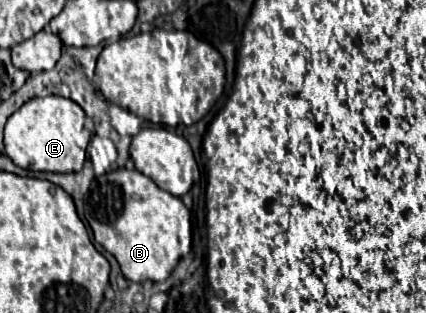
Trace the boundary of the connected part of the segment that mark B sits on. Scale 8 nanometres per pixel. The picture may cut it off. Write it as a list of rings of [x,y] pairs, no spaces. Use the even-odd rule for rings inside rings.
[[[117,169],[109,171],[101,177],[95,177],[91,183],[89,193],[85,195],[85,219],[89,227],[93,229],[93,237],[97,243],[101,243],[121,265],[123,275],[129,281],[143,283],[143,281],[155,281],[161,283],[165,281],[171,271],[177,267],[177,263],[186,257],[192,249],[193,237],[189,235],[192,227],[189,219],[189,209],[184,205],[182,199],[163,191],[161,187],[155,185],[153,179],[139,171],[127,171],[127,169]]]

